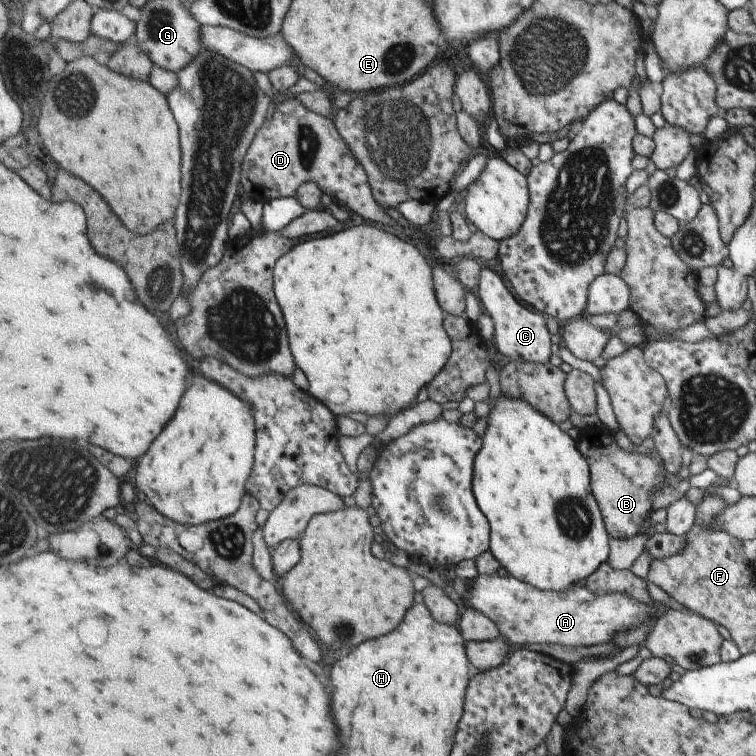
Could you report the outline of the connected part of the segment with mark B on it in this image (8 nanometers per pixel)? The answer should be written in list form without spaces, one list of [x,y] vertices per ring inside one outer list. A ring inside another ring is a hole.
[[[588,427],[577,438],[580,452],[592,468],[593,493],[600,504],[604,522],[611,538],[629,540],[637,537],[643,522],[653,512],[657,490],[668,486],[665,462],[654,448],[650,451],[624,450],[607,427]]]

